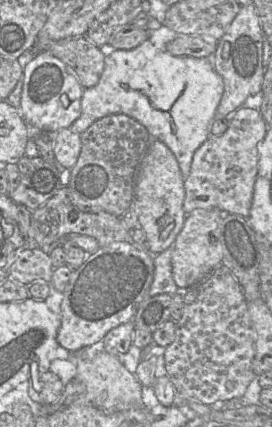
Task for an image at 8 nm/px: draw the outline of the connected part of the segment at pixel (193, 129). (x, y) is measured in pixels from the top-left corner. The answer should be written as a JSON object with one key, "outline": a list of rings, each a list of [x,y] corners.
{"outline":[[[148,38],[131,50],[105,48],[105,63],[99,81],[95,86],[83,90],[81,115],[70,129],[81,135],[95,121],[105,116],[127,115],[142,124],[152,140],[160,140],[171,150],[185,180],[190,173],[195,151],[211,136],[211,126],[224,91],[223,79],[214,69],[212,60],[174,56],[168,51],[158,50]]]}

